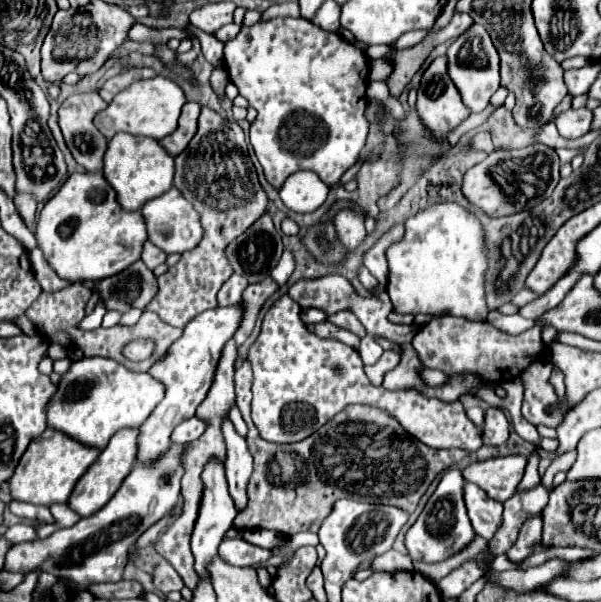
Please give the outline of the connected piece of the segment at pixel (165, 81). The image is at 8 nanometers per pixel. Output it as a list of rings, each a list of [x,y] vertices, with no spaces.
[[[157,75],[153,79],[135,81],[131,87],[123,89],[111,101],[111,105],[95,117],[95,125],[99,125],[99,131],[103,131],[103,135],[107,139],[111,139],[119,131],[131,133],[131,135],[153,137],[153,139],[163,139],[177,129],[181,107],[185,103],[187,103],[187,97],[185,97],[183,89],[169,77]]]

